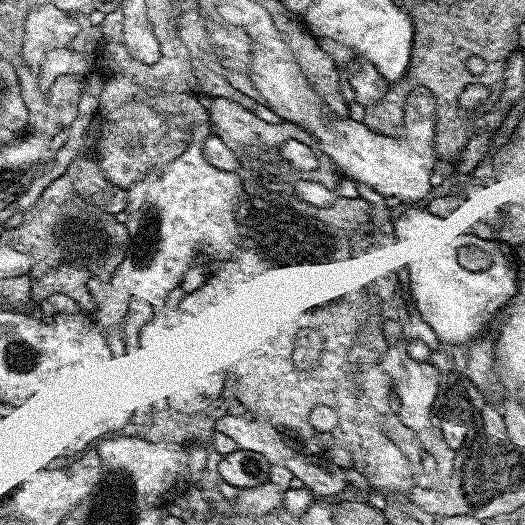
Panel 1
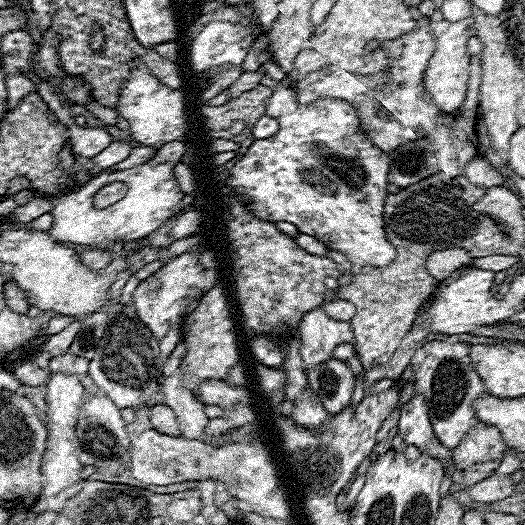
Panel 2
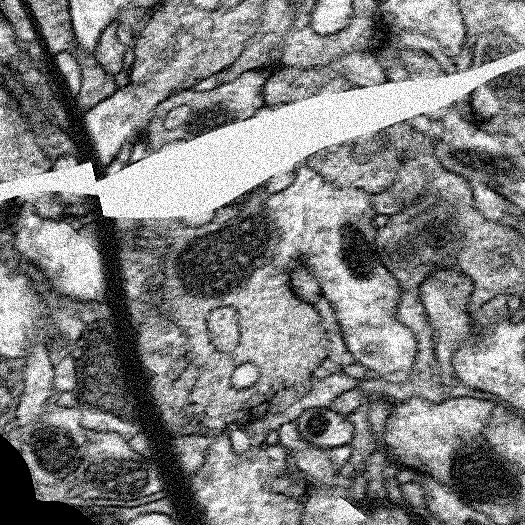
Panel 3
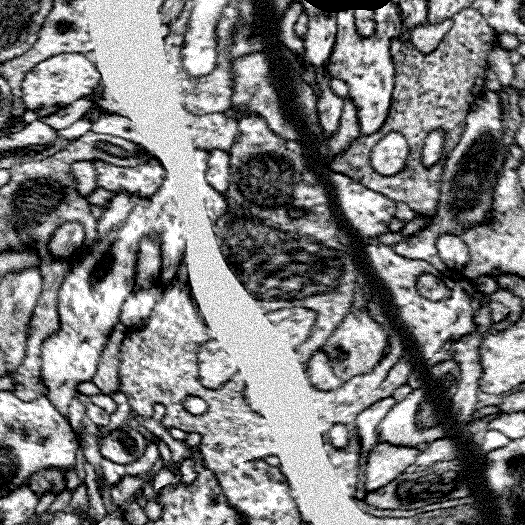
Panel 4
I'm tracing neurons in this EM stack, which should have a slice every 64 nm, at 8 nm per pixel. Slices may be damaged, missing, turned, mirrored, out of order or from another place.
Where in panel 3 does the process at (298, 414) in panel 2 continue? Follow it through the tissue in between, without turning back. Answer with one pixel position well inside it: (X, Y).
(313, 462)

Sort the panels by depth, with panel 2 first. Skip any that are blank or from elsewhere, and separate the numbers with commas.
2, 1, 3, 4

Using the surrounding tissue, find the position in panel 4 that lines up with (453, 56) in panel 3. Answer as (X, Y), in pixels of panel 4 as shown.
(32, 102)

